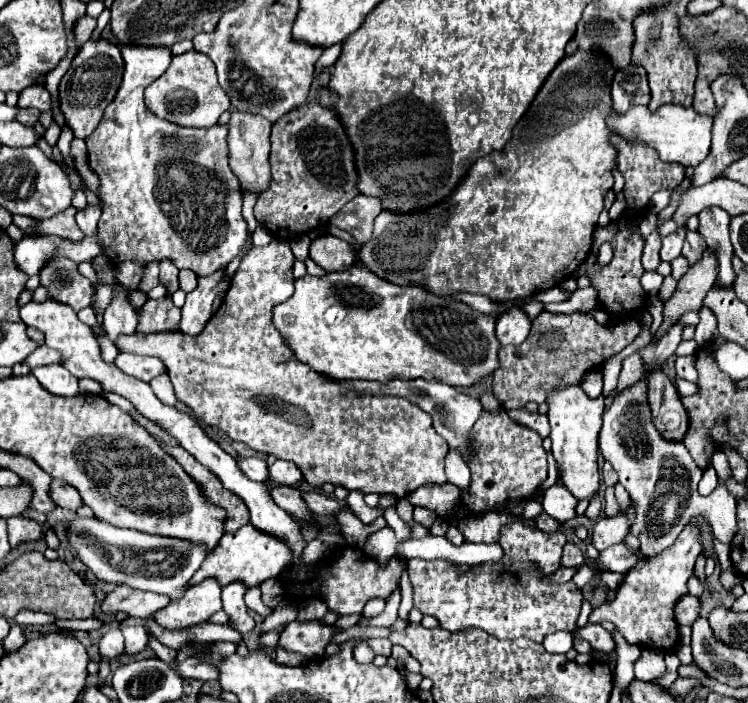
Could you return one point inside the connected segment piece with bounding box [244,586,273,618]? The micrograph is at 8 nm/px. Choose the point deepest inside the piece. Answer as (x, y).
(253, 601)

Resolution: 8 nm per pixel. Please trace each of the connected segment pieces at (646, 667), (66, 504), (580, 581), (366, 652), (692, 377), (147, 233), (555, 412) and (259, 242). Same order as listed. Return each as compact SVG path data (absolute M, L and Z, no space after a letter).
M643 649L640 658L634 664L635 678L649 682L662 677L665 670L664 653Z
M64 480L50 482L50 498L54 500L56 506L66 508L66 510L76 510L82 506L82 500L80 500L80 494L76 492L76 488L66 484Z
M582 566L582 568L578 570L578 574L576 574L572 580L576 582L576 586L578 586L578 588L582 588L582 586L584 586L588 580L592 580L594 576L598 576L598 572L594 572L594 570L592 570L592 568L588 568L588 566Z
M362 642L362 644L358 644L356 648L354 648L354 656L356 656L356 660L360 662L360 664L368 664L368 662L372 662L374 660L374 650L366 644L366 642Z
M678 356L676 358L676 374L680 378L686 378L686 380L696 383L698 374L694 368L694 360L696 360L696 356Z
M122 48L122 58L124 58L124 64L126 64L126 70L124 70L124 80L118 88L118 94L116 98L108 104L98 128L86 138L86 146L88 146L88 164L92 168L92 172L100 178L100 202L102 202L102 216L98 222L98 228L92 236L85 236L82 242L74 243L70 240L66 240L59 236L44 235L36 236L36 238L22 238L16 246L14 246L14 262L16 262L16 268L20 268L26 276L34 276L36 272L40 272L40 268L46 264L46 260L50 260L54 256L68 256L68 258L74 258L78 262L86 262L86 260L92 260L94 256L106 256L112 266L118 266L120 262L126 262L126 260L132 260L132 262L138 262L142 266L150 264L150 262L162 262L162 260L172 260L176 264L178 270L192 270L196 276L210 276L214 274L216 270L222 270L226 268L236 256L244 256L244 244L248 244L248 224L242 216L242 202L240 202L240 188L236 184L236 176L232 174L230 166L228 166L228 126L210 126L210 128L182 128L182 126L176 126L168 120L162 120L158 118L156 114L152 114L146 104L144 104L144 88L150 86L170 64L170 48Z
M568 386L568 390L554 390L548 394L548 418L550 418L550 440L552 440L552 456L558 464L560 478L564 486L578 500L590 500L600 486L600 470L598 470L598 432L600 432L600 416L606 406L604 394L596 400L588 398L580 386Z
M261 224L257 226L252 236L252 244L254 247L262 247L268 245L273 240L271 233Z

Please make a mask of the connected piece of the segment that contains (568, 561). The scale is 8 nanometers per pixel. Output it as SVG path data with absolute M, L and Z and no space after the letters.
M566 542L564 546L564 552L562 552L562 566L582 566L586 560L584 560L584 554L578 544L574 542Z

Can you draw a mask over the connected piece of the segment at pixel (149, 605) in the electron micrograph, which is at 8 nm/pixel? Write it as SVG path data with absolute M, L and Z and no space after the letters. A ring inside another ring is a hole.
M116 586L102 600L102 612L108 612L108 614L126 612L128 616L146 620L156 610L164 608L168 602L170 602L168 596L160 596L160 594L154 594L154 592L140 592L140 590L134 590L134 588Z

